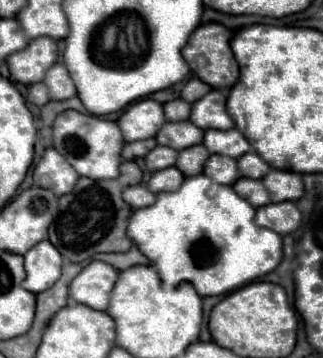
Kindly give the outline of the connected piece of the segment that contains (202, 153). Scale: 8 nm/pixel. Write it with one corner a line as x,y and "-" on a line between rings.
197,145
197,147
189,147
185,151
179,151
179,159
177,159
175,167
185,177
193,177
203,171
203,165
207,159
209,159
209,151
203,145

